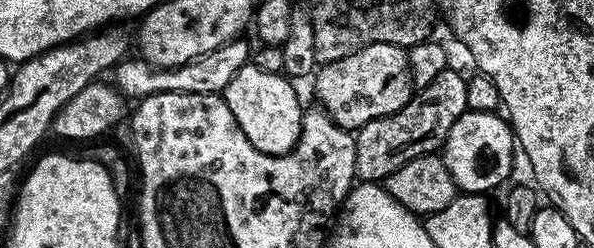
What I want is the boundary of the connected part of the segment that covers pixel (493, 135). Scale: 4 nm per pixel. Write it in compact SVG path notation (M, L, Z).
M469 109L453 121L453 129L449 129L449 137L445 137L441 148L441 158L460 192L491 193L510 177L515 151L517 155L515 133L502 114Z

